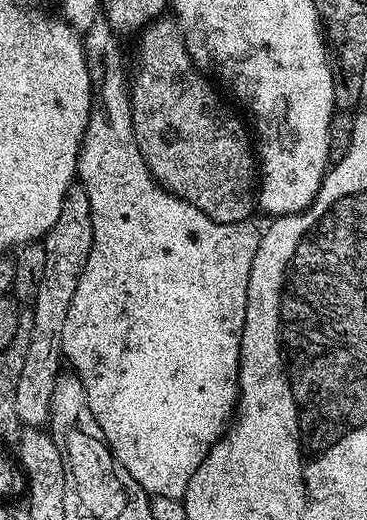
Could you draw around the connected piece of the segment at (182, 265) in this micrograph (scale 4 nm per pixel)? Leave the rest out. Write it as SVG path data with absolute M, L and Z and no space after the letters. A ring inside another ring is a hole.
M100 18L93 22L93 26L82 37L83 53L87 59L89 66L89 78L91 79L91 113L89 114L89 122L87 129L83 135L83 145L79 147L79 166L77 169L78 179L81 181L81 187L86 192L89 198L89 206L91 207L91 226L93 232L93 243L91 244L91 253L83 267L81 278L77 282L77 290L73 290L73 302L69 306L69 314L65 318L65 326L63 327L63 343L61 345L61 356L64 361L71 363L70 371L78 376L81 386L85 388L85 398L89 402L89 410L93 410L93 418L97 422L97 426L101 426L101 434L103 441L106 442L111 450L112 456L115 458L116 465L130 479L137 481L139 485L145 489L151 496L164 496L165 498L183 499L185 490L189 486L189 478L193 478L193 474L197 470L197 466L201 466L203 458L209 454L209 450L219 441L219 437L223 435L228 427L229 421L232 419L233 413L237 408L239 399L239 347L241 346L241 333L245 326L245 310L247 309L247 295L249 294L249 270L253 270L253 258L257 254L257 246L259 245L260 229L254 228L254 223L244 222L241 224L218 224L213 222L201 210L197 210L197 206L193 206L187 200L182 200L179 196L174 196L168 192L166 188L160 186L155 177L151 175L147 168L147 163L143 160L141 150L135 141L135 131L133 130L133 114L131 113L131 93L129 91L129 76L125 71L123 73L123 52L119 49L120 37L111 29L111 23L105 18ZM205 374L207 380L204 384L197 378L197 375Z

